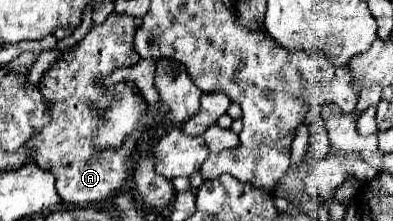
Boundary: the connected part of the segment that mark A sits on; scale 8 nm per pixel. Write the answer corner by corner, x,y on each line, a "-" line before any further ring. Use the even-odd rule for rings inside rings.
109,16
103,24
95,26
77,46
63,52
63,58
39,82
39,90
51,106
51,122
35,134
27,146
35,148
35,158
45,170
53,170
57,178
57,192
69,204
93,204
111,198
129,176
131,152
137,134
119,150
99,152
93,146
93,134
99,124
101,108
107,98
101,96
101,80
121,66
133,66
141,56
133,48
135,24
131,16

